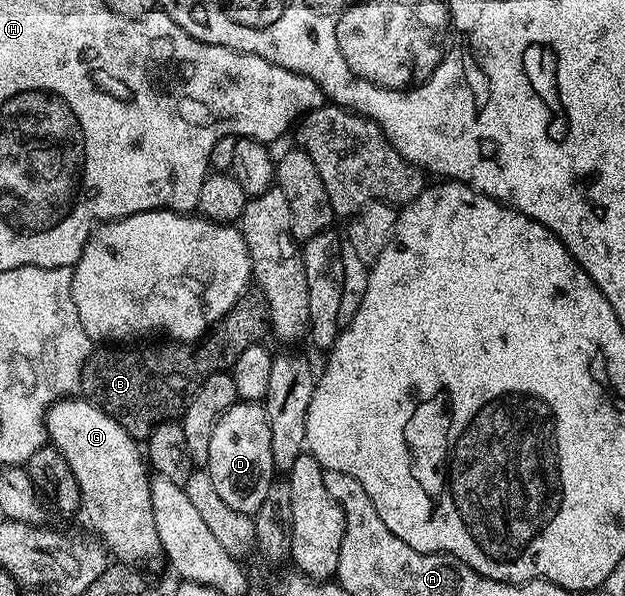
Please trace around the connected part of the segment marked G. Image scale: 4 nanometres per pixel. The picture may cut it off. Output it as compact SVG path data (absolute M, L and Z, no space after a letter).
M85 399L55 401L46 410L44 420L49 444L64 455L80 487L81 516L86 516L87 523L95 529L93 532L100 538L103 546L112 553L114 549L113 556L117 560L139 567L145 567L149 561L154 561L157 557L161 558L163 552L160 535L156 531L156 519L152 519L148 465L139 442L130 436L130 432L119 421L112 419L112 415L108 415L98 405Z

